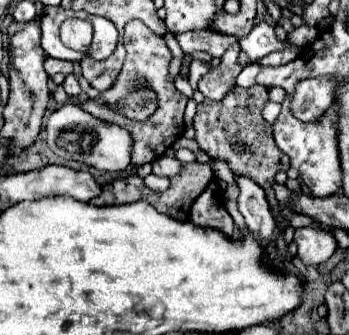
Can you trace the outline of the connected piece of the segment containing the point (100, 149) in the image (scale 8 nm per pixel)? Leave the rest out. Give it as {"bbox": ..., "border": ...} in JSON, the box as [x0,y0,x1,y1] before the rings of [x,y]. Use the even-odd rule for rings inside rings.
{"bbox":[46,104,132,172],"border":[[[64,104],[58,110],[54,110],[48,118],[46,132],[48,132],[50,150],[64,160],[78,160],[98,170],[110,170],[110,172],[126,170],[130,164],[132,140],[128,138],[128,132],[120,130],[120,126],[100,122],[98,118],[84,112],[76,104]]]}

